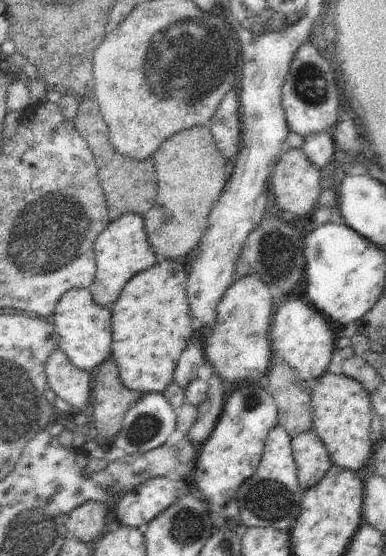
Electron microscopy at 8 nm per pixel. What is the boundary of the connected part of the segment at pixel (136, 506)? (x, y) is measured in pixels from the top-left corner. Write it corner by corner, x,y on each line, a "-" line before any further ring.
172,476
155,477
129,489
117,502
115,516
121,525
135,528
149,524
158,514
165,512
171,504
191,494
183,478

